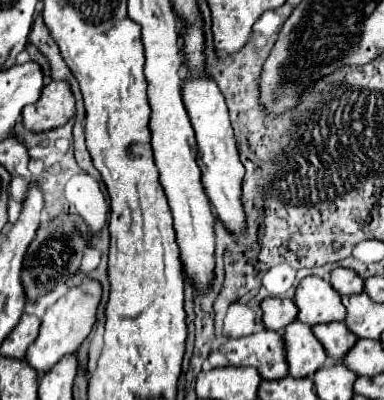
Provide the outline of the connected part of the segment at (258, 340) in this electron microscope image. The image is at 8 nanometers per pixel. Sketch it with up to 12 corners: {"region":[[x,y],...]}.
{"region":[[281,334],[229,338],[213,368],[253,366],[263,380],[287,376]]}

